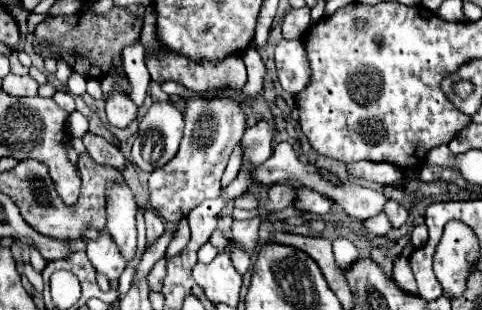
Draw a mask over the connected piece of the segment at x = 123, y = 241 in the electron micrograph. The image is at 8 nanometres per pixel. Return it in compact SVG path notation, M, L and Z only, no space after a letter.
M114 183L108 187L108 225L106 231L116 241L120 253L124 255L126 263L136 259L138 241L136 241L136 199L128 185Z

